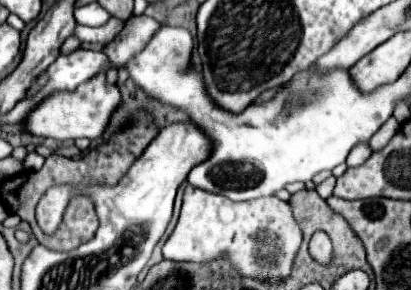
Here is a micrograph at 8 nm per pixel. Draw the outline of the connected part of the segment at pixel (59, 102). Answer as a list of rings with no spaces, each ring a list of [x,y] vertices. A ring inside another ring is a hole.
[[[104,73],[96,75],[94,79],[86,81],[82,87],[78,87],[72,93],[54,93],[44,103],[40,103],[28,117],[26,117],[26,129],[32,135],[38,137],[52,137],[52,139],[98,139],[104,135],[112,113],[122,103],[122,95],[116,85],[108,85],[104,79]]]

